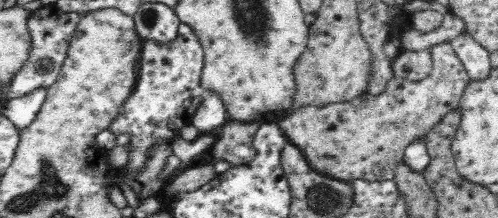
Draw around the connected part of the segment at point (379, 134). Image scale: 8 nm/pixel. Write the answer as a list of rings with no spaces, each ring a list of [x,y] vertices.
[[[451,43],[436,45],[429,51],[433,60],[433,70],[425,80],[410,82],[406,78],[397,77],[388,84],[386,92],[378,96],[366,92],[351,101],[332,103],[324,108],[304,106],[300,110],[291,109],[278,118],[278,125],[283,127],[289,142],[303,151],[311,167],[320,173],[349,182],[357,178],[370,182],[393,180],[395,164],[403,158],[406,145],[413,138],[426,138],[430,127],[437,123],[448,109],[460,105],[464,90],[471,82]]]

